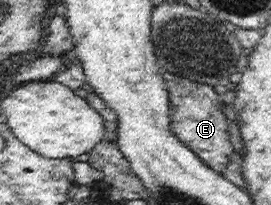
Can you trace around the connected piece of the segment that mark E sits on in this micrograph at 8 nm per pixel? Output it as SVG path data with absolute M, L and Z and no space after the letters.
M160 70L169 93L171 132L192 150L215 173L222 174L235 154L228 136L229 121L223 112L223 102L213 85L201 84L191 78L180 77Z

